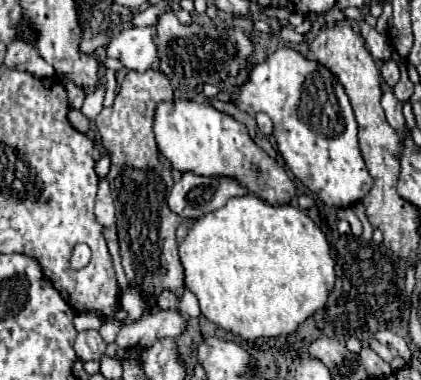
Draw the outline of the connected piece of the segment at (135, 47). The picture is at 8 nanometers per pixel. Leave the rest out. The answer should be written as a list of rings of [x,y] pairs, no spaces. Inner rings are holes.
[[[124,28],[122,32],[114,34],[110,38],[110,44],[106,46],[108,58],[118,58],[124,68],[146,72],[156,62],[156,46],[152,42],[152,36],[156,34],[156,28]]]

